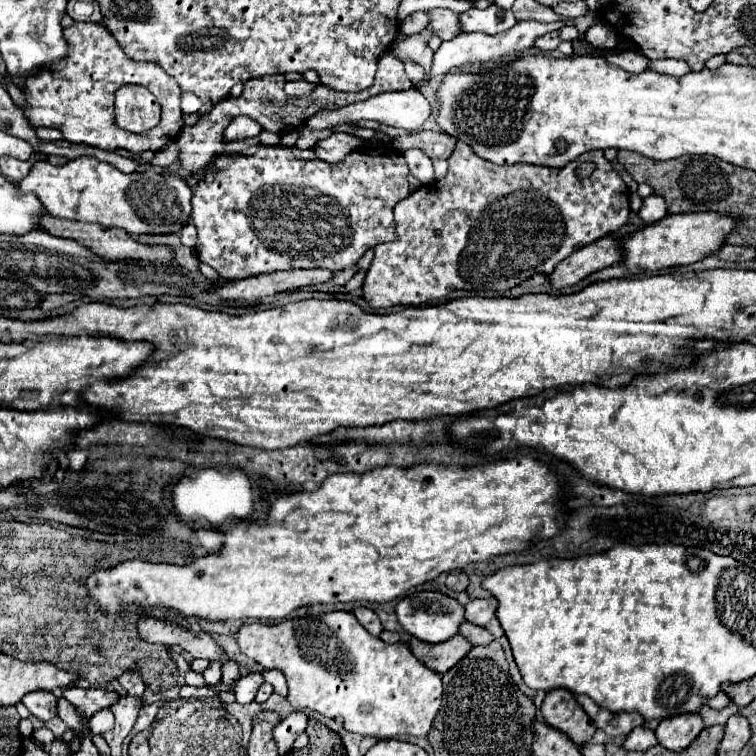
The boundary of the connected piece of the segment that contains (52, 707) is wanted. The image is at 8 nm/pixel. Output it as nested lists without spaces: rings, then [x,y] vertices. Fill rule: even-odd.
[[[36,690],[32,694],[24,694],[22,704],[44,722],[56,716],[56,696],[48,690]]]

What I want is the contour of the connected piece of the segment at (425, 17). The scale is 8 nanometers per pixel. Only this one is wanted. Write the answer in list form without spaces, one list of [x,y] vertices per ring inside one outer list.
[[[428,11],[414,12],[410,14],[410,16],[406,16],[406,18],[404,18],[404,22],[402,22],[402,32],[406,36],[418,34],[429,25],[429,22],[430,18]]]

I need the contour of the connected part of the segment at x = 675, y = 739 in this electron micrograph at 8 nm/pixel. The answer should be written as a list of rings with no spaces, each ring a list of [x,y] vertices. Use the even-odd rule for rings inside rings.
[[[678,714],[664,718],[656,728],[658,742],[672,752],[682,752],[704,730],[700,714]]]

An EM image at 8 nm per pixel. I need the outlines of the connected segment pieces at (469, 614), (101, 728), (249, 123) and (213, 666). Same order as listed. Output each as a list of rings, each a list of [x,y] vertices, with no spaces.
[[[494,598],[470,600],[464,608],[464,618],[478,626],[486,626],[494,616],[496,616],[496,600]]]
[[[100,710],[92,716],[92,734],[106,734],[114,726],[112,710]]]
[[[236,116],[228,128],[226,128],[226,138],[236,140],[236,138],[248,138],[248,136],[258,136],[262,132],[262,126],[254,122],[250,116]]]
[[[210,662],[210,666],[204,670],[204,680],[208,686],[220,682],[220,662]]]

